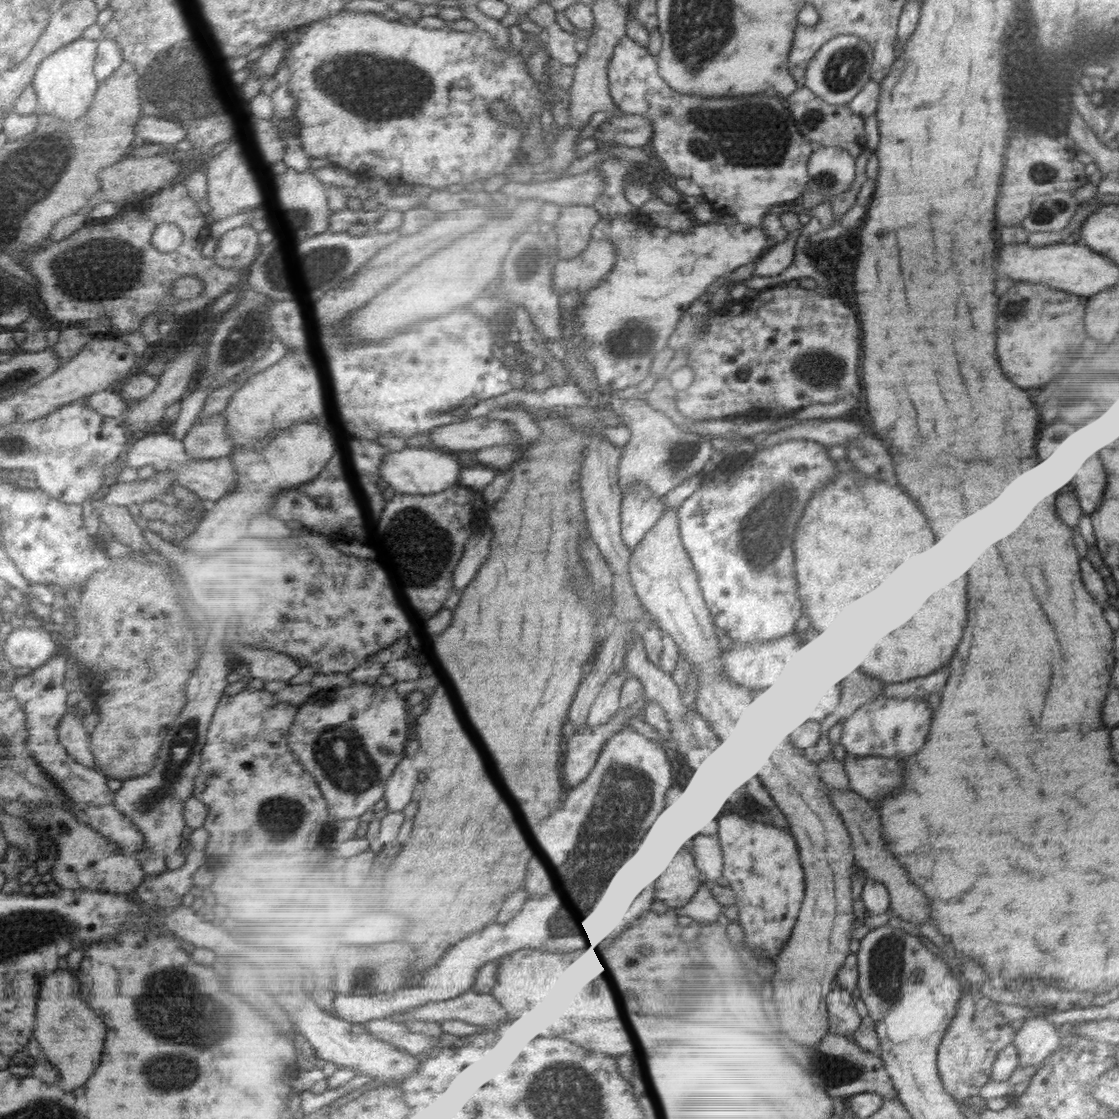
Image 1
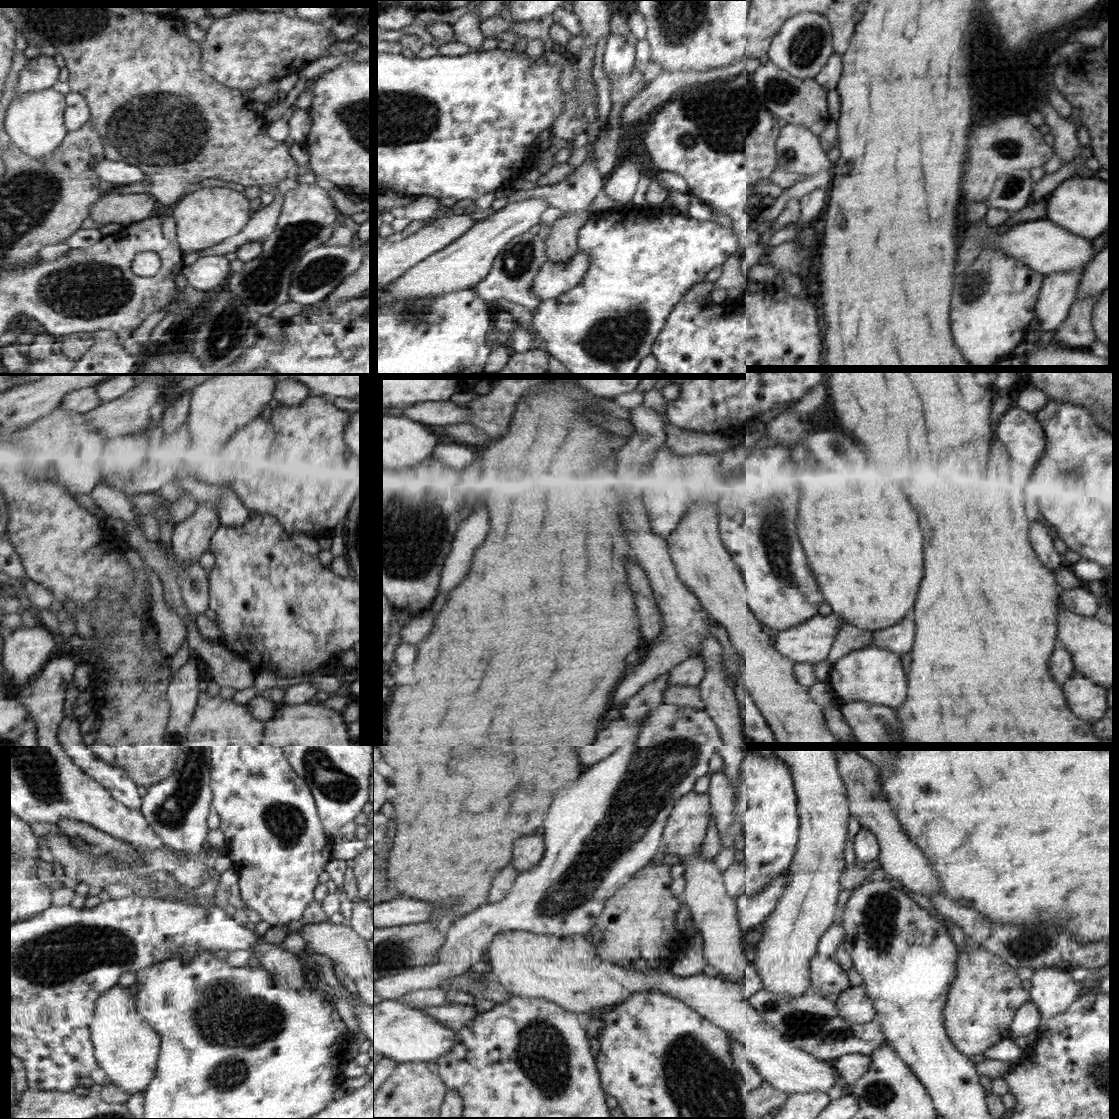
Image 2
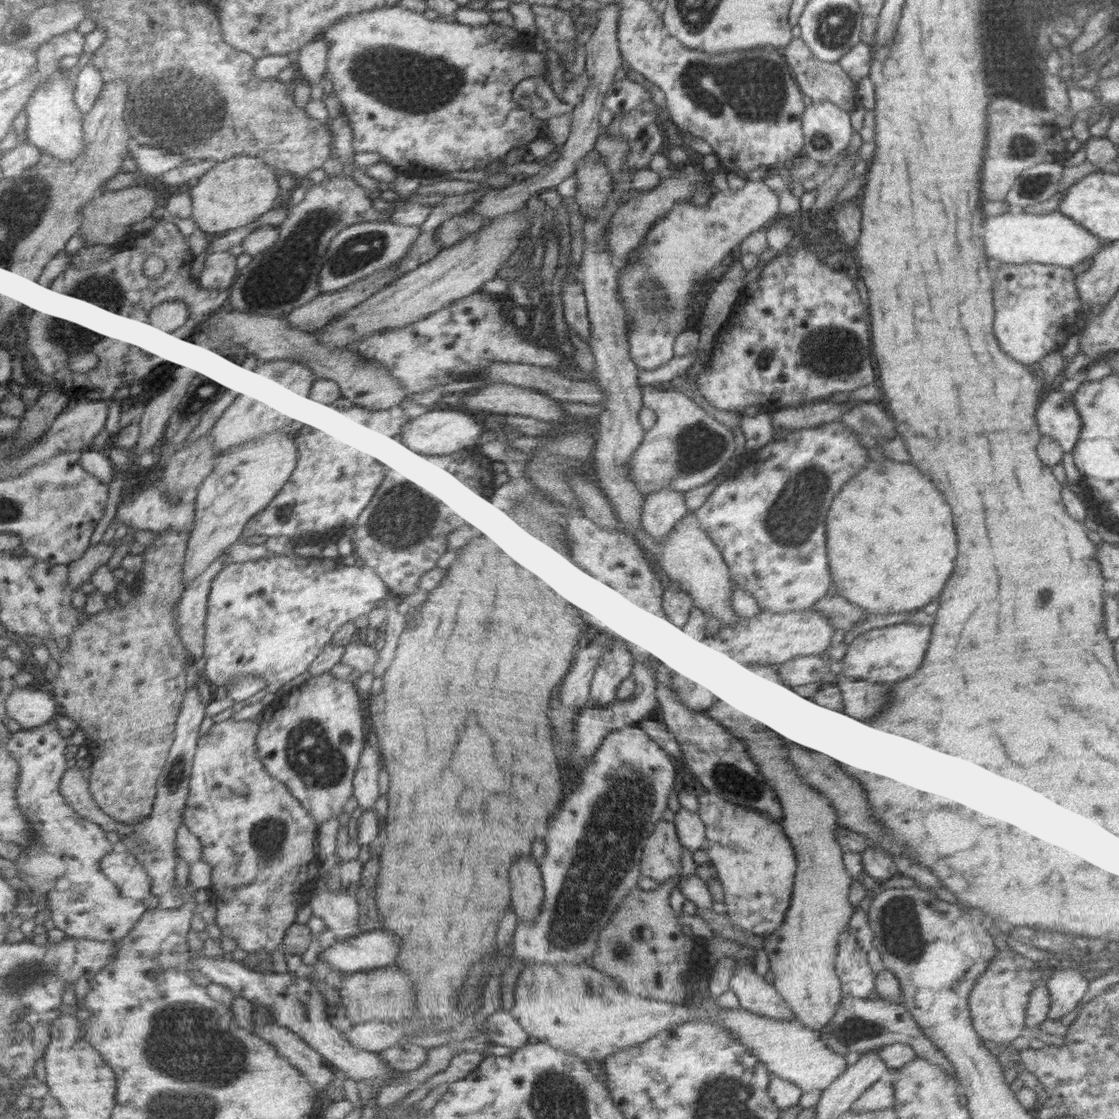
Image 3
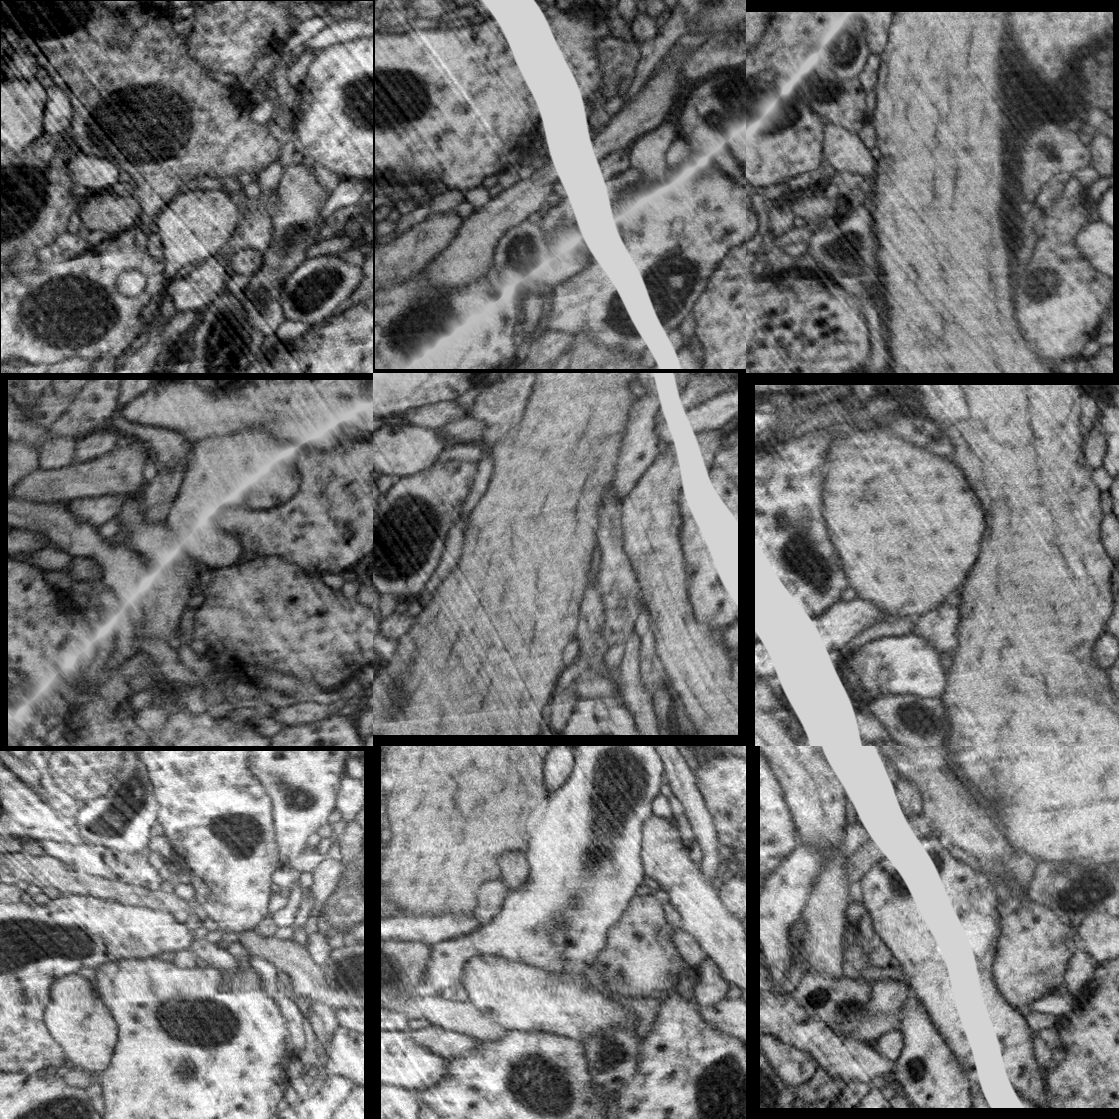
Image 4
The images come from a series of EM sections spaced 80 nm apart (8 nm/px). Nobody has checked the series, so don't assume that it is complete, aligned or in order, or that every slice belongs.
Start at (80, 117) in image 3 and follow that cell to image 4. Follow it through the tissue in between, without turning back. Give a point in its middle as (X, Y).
(14, 113)

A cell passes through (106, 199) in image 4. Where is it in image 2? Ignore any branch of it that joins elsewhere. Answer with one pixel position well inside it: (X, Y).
(124, 209)

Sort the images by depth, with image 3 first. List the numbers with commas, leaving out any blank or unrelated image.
3, 1, 2, 4

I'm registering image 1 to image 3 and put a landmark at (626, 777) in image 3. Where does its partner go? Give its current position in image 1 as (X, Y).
(622, 784)

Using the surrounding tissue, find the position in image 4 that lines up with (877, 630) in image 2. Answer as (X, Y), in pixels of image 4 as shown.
(910, 616)

